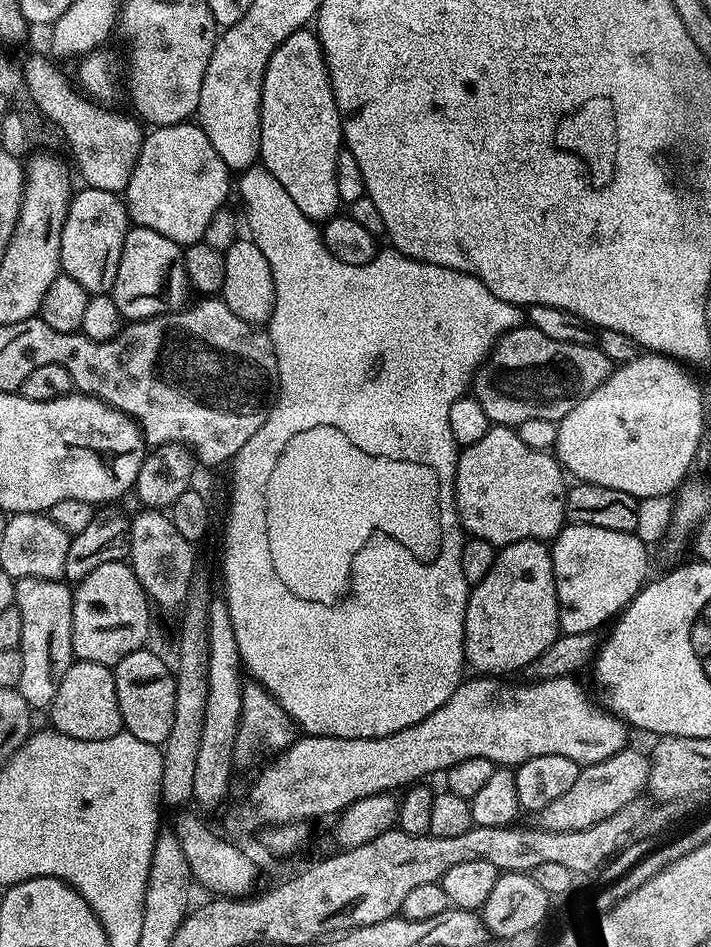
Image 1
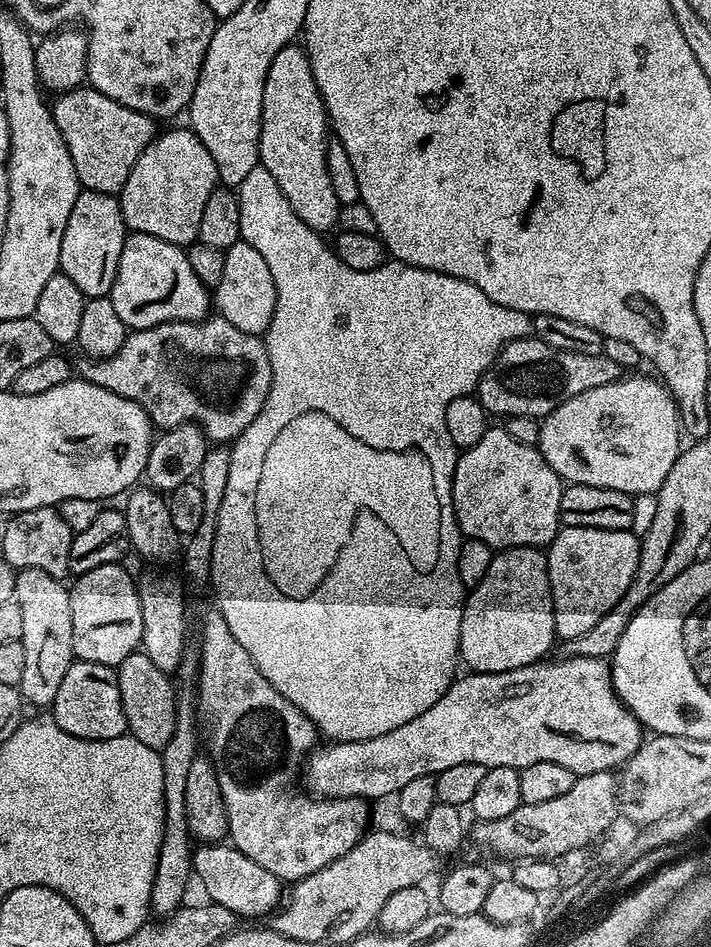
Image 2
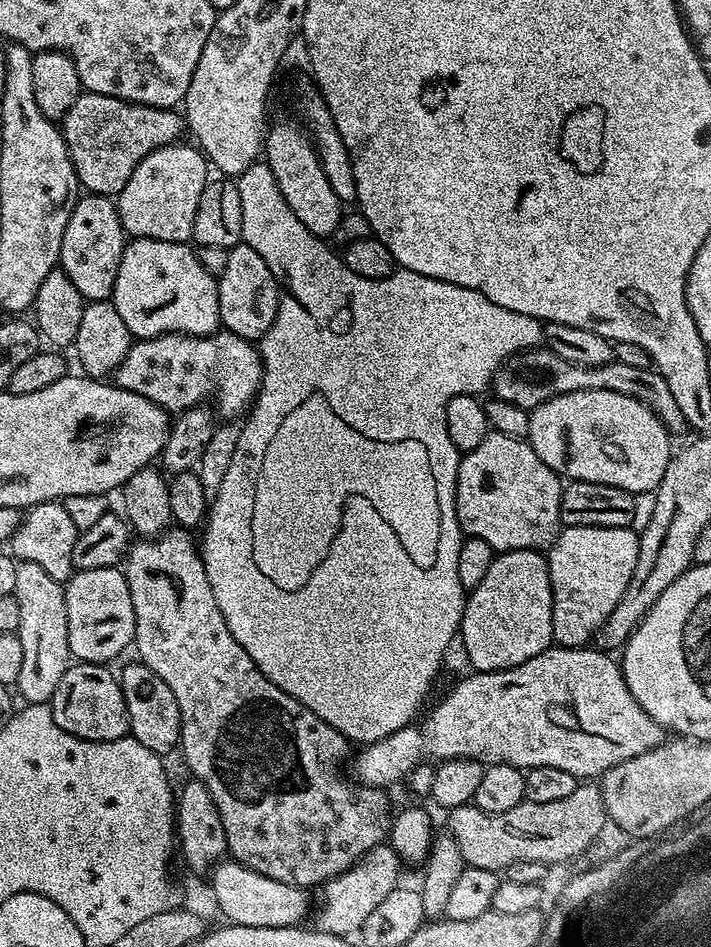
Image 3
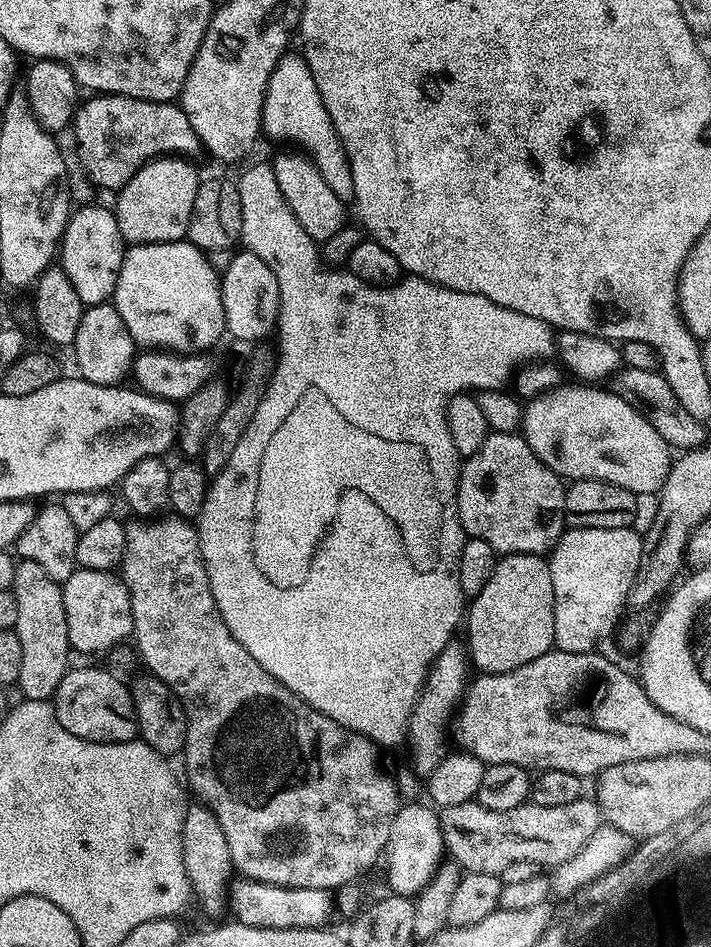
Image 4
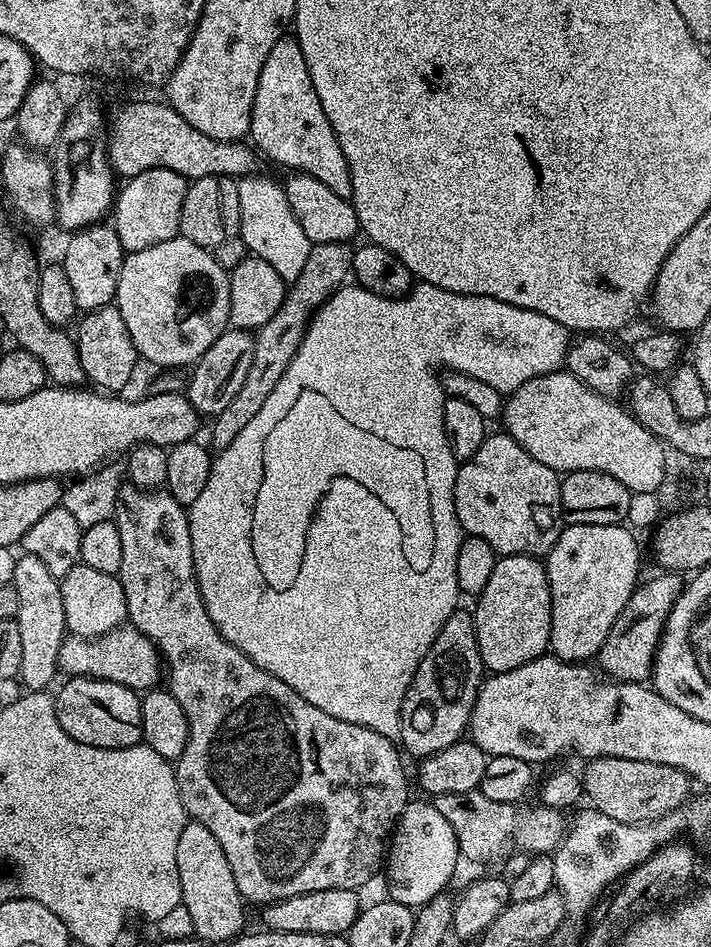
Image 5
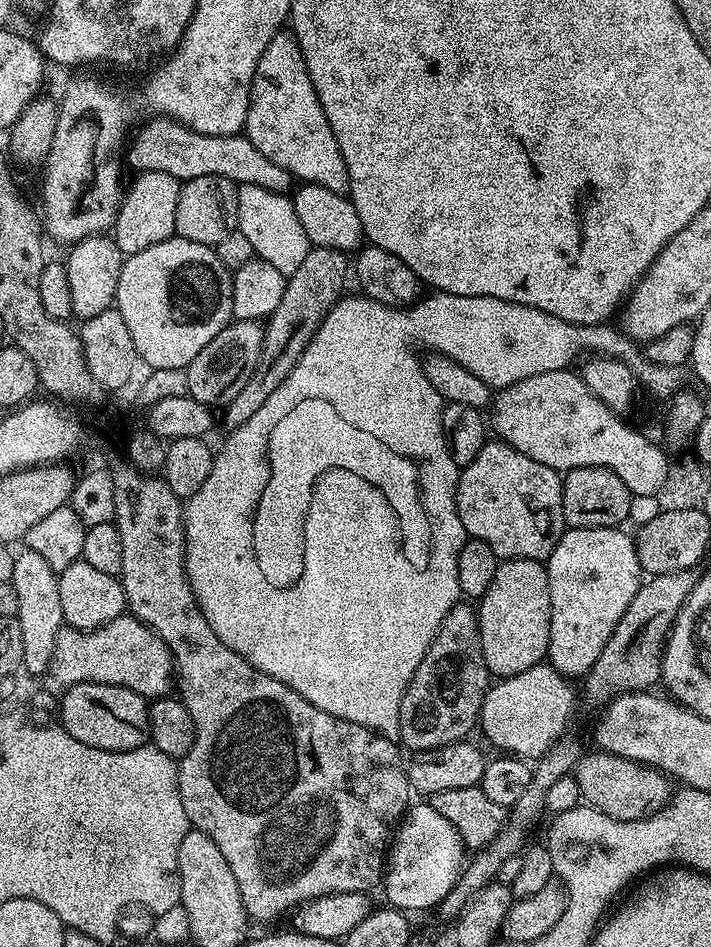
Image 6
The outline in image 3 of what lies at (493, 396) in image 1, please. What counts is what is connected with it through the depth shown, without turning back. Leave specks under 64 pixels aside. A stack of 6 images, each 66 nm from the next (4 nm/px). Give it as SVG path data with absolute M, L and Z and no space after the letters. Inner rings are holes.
M547 346L530 348L527 352L517 352L510 357L497 372L490 388L495 399L512 402L514 406L529 410L558 394L570 394L574 390L614 390L618 394L635 396L637 400L647 404L669 433L688 432L690 428L686 418L682 416L682 410L678 410L678 402L674 402L674 394L670 394L670 386L666 386L664 376L651 367L626 366L615 359L611 364L603 364L597 368L583 368L566 362L566 358L554 354Z

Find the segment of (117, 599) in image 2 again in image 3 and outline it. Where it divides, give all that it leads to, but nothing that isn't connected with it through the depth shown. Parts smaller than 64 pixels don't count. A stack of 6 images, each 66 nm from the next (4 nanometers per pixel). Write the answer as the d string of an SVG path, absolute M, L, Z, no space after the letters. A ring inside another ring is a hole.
M119 567L102 570L76 570L64 584L66 598L66 626L68 627L68 651L77 661L86 664L107 665L108 660L120 656L133 647L136 638L134 602L130 602L130 586Z

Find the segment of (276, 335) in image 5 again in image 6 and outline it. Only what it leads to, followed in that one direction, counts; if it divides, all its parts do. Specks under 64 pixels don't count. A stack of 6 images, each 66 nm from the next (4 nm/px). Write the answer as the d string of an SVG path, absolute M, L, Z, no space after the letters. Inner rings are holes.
M315 246L305 251L300 265L286 279L286 290L282 290L278 310L274 310L274 314L266 321L262 358L256 373L223 409L225 429L242 426L242 422L247 422L270 399L270 394L274 394L274 390L286 382L290 370L298 366L298 358L302 358L328 311L345 295L344 279L347 276L350 276L350 260L345 253Z

